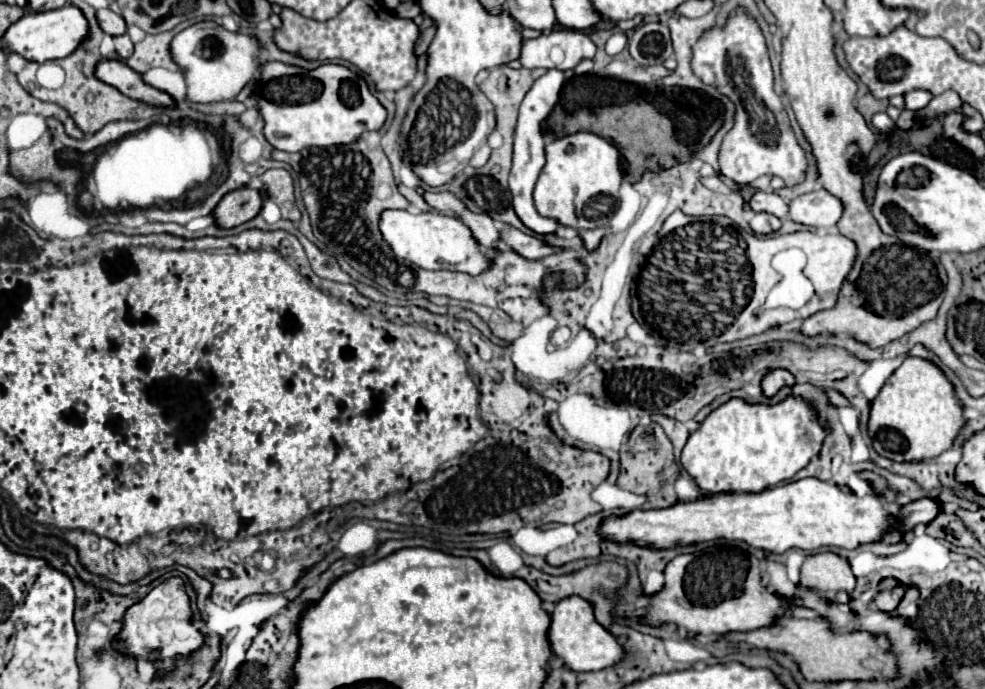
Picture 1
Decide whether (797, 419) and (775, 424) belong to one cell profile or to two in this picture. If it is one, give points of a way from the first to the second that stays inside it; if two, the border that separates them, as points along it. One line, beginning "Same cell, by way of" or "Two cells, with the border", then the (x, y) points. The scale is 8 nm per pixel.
Same cell, by way of (786, 423)

